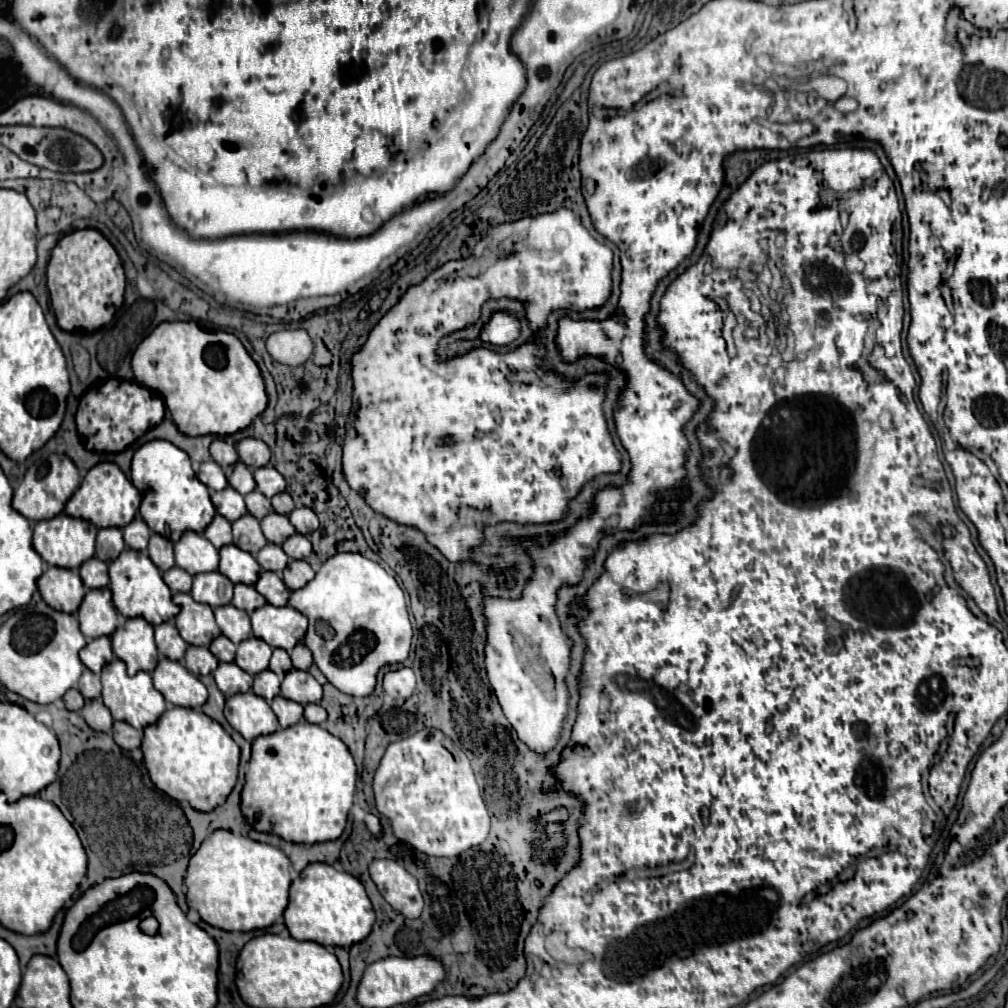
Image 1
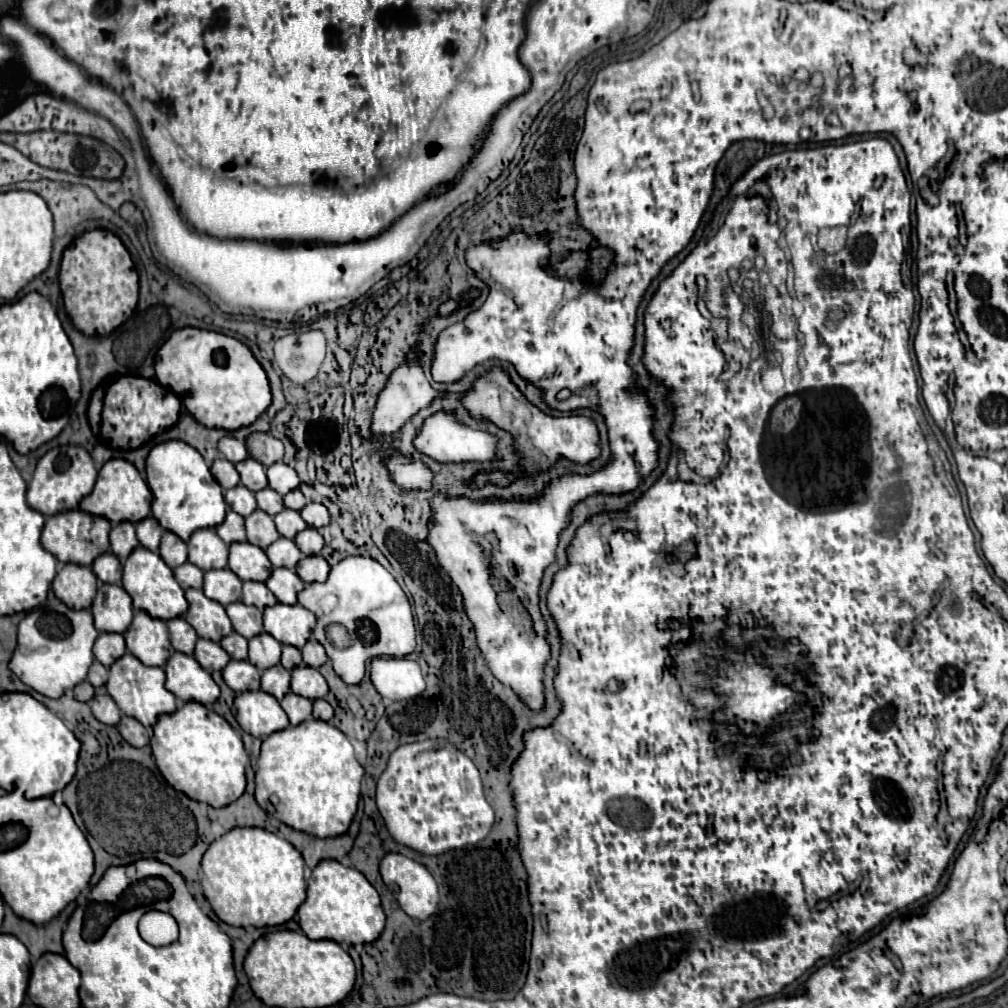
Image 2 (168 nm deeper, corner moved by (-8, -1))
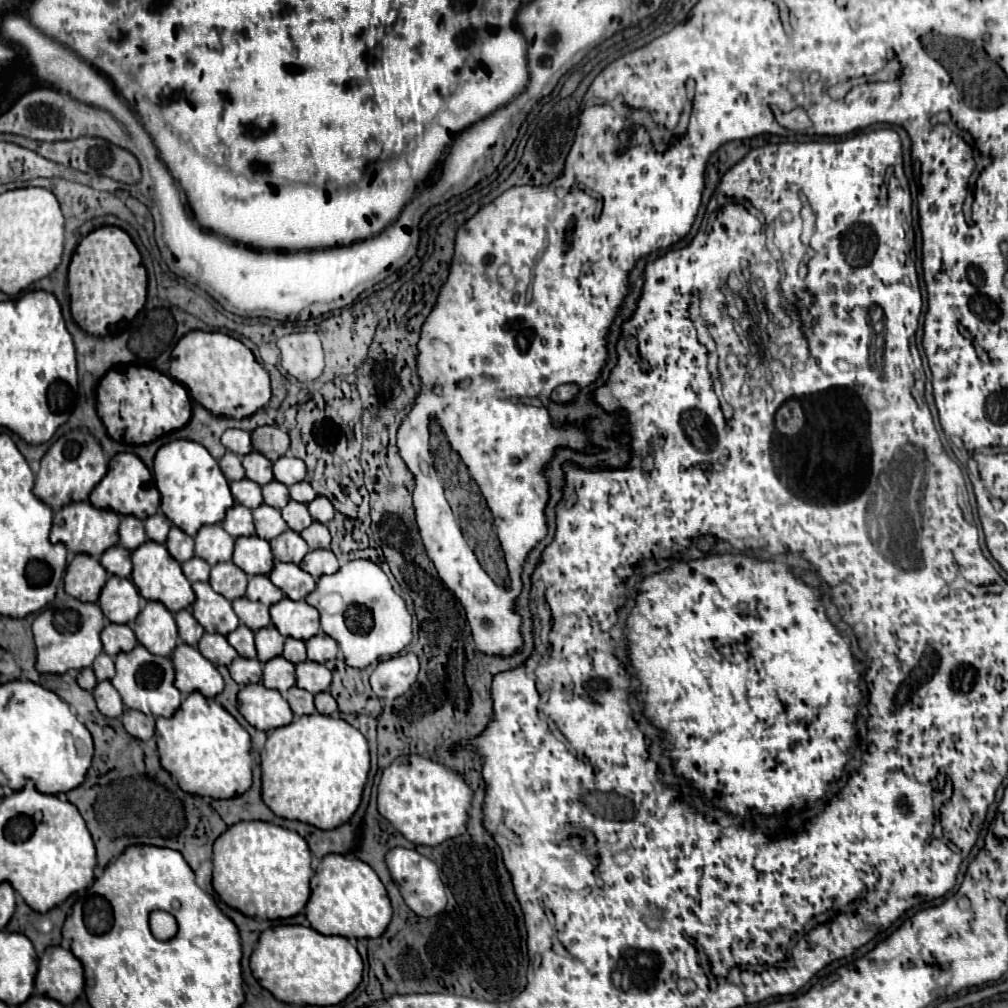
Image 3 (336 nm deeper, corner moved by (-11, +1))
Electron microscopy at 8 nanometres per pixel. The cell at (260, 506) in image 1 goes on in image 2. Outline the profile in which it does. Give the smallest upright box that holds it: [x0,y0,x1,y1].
[256,487,284,517]

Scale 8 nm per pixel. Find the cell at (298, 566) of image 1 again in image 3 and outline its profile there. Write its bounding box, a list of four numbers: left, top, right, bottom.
[301,549,339,581]

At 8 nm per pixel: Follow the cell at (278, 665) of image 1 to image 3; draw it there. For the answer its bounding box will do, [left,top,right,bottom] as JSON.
[283,637,305,663]

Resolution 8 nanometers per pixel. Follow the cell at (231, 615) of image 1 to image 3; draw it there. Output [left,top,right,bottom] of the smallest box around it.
[233,597,269,633]

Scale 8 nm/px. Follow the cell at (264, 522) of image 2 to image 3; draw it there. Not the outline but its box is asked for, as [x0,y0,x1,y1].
[253,505,287,539]

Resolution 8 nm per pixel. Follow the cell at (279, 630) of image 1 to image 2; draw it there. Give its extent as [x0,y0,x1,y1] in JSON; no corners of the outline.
[264,603,316,649]

